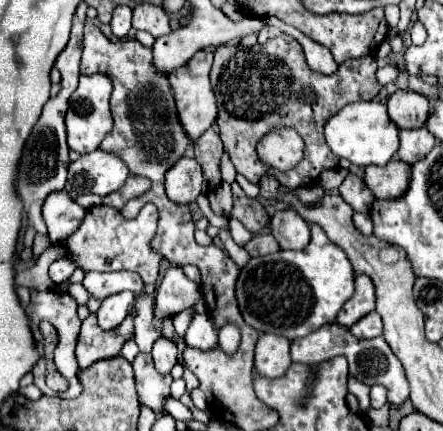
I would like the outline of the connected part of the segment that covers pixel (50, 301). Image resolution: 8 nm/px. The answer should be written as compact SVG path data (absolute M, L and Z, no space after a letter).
M31 290L31 302L29 306L25 308L27 310L27 316L31 318L31 330L37 338L37 324L41 320L49 320L57 332L59 332L59 344L57 344L57 370L69 380L69 390L67 392L61 392L57 394L59 398L77 398L81 394L81 382L77 378L77 372L79 372L79 364L75 360L75 344L77 344L77 336L79 336L79 328L81 328L81 320L77 316L77 304L75 300L65 294L65 292L55 292L55 290L47 290L47 292L37 292L37 290Z

